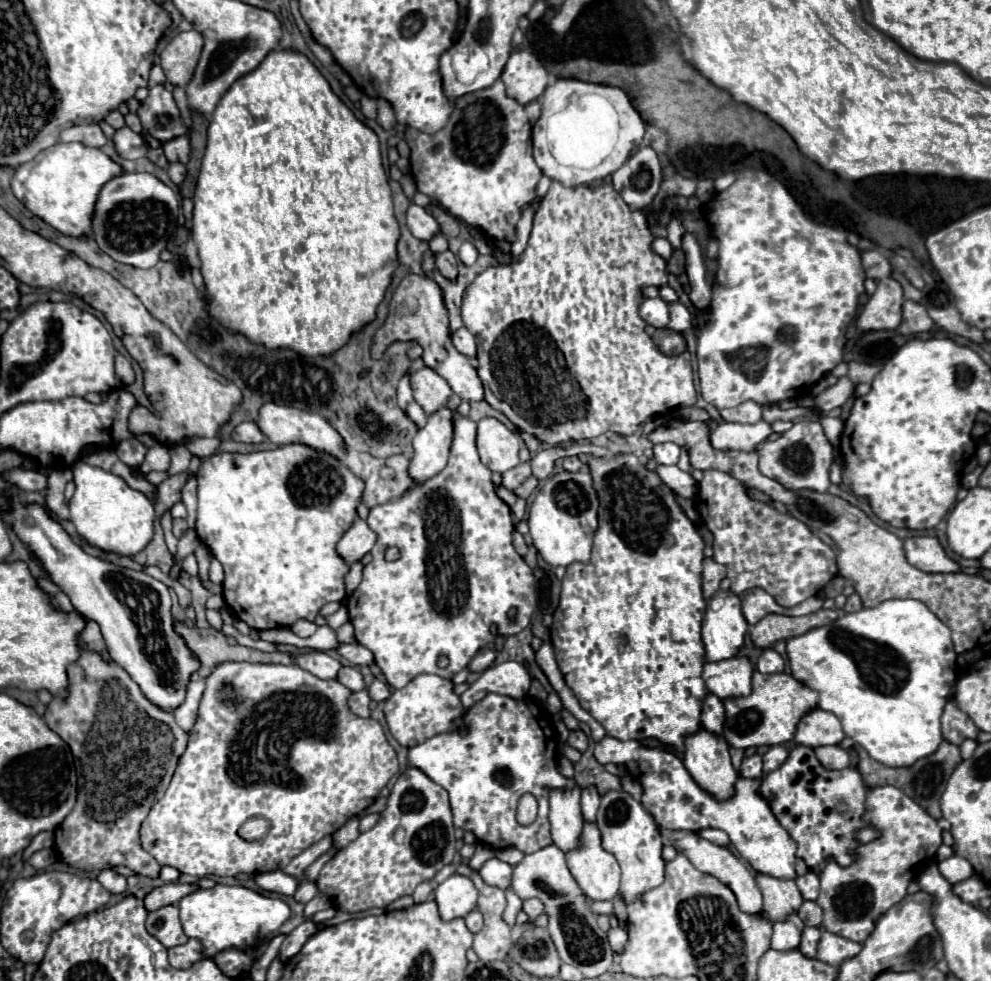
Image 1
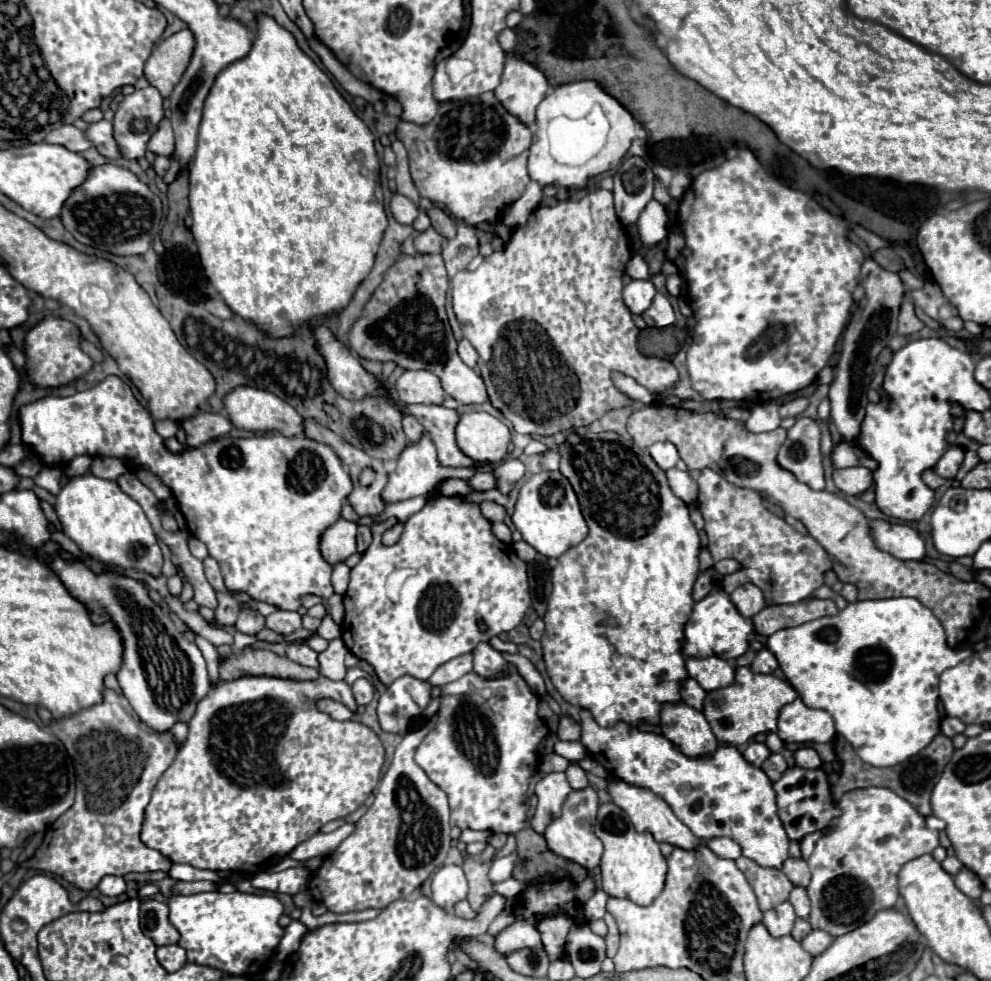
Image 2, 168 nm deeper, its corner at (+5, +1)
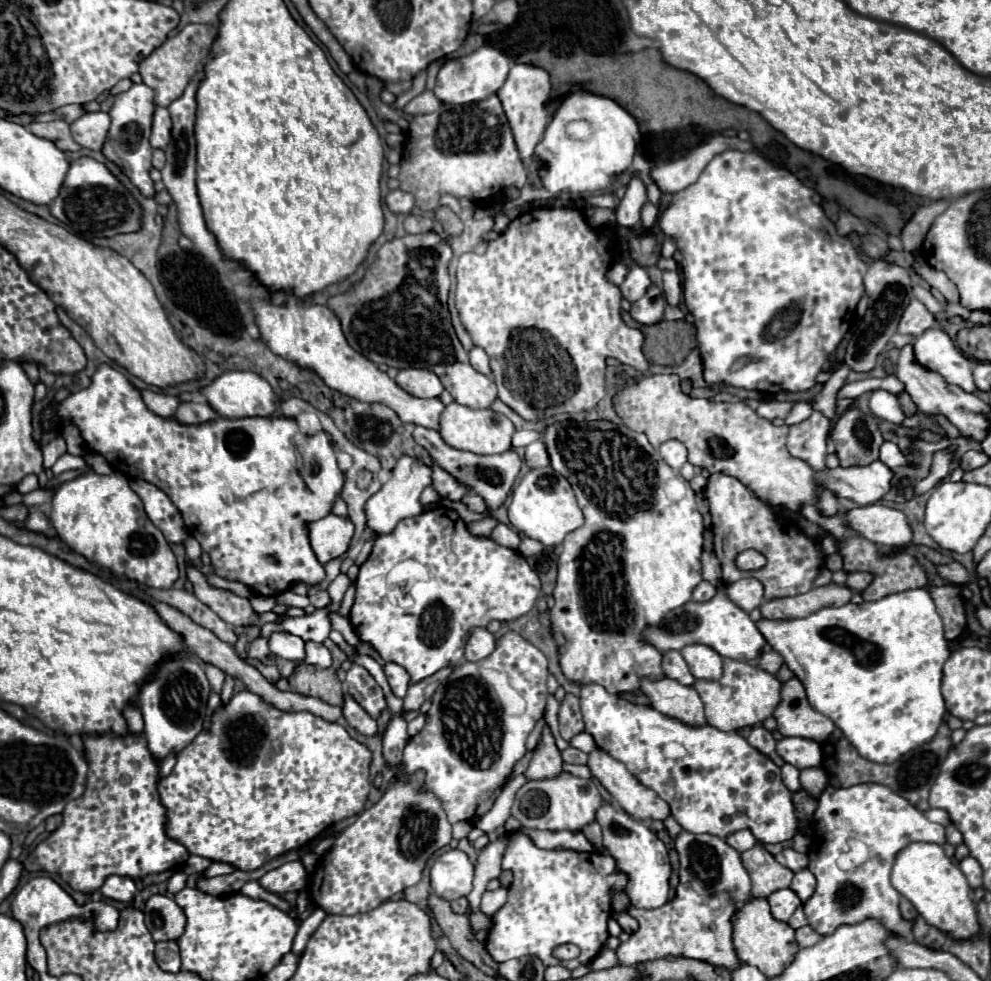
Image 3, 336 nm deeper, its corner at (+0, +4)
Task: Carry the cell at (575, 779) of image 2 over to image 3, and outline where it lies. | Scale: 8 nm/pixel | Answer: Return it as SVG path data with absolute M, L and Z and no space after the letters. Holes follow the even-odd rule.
M568 746L564 752L562 752L562 760L568 762L568 764L586 764L586 754L574 746Z

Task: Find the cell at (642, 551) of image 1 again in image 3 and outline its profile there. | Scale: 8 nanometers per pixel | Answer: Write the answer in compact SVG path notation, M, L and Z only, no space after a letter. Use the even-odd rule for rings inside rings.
M564 420L564 422L554 422L550 424L544 432L542 432L542 440L546 444L546 450L550 452L550 466L562 474L578 500L578 506L584 514L584 524L580 528L576 528L574 532L570 532L562 544L562 554L558 560L558 582L554 588L554 608L550 610L552 616L552 634L560 636L560 666L562 672L568 680L576 682L576 684L588 684L588 682L596 682L600 686L604 686L608 692L620 694L620 692L634 692L640 690L640 678L652 678L658 680L662 676L662 652L658 652L656 648L652 648L650 644L646 644L642 640L642 630L650 624L660 624L666 616L666 612L686 604L688 600L692 600L692 592L694 588L702 582L702 572L700 572L700 554L702 554L702 532L704 532L704 524L702 524L702 514L696 510L696 502L694 502L694 490L690 488L690 484L682 478L682 474L678 470L672 470L662 456L658 456L658 450L652 448L652 444L646 440L644 434L634 432L622 424L614 424L608 420L596 420L596 422L574 422L574 420Z

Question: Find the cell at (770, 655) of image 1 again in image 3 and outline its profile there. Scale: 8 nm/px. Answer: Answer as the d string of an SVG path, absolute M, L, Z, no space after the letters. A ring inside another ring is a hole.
M774 650L760 656L760 668L766 670L766 672L770 672L770 674L776 674L782 664L784 664L784 658L778 652L774 652Z

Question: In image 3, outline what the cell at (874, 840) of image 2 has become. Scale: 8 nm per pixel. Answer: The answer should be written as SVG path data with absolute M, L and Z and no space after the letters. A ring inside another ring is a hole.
M858 784L850 788L828 786L818 800L810 828L814 830L810 846L810 870L816 876L816 890L810 900L802 904L808 926L824 936L842 924L858 924L866 918L876 918L888 930L910 936L912 926L906 926L906 920L900 914L900 896L890 884L890 870L896 852L910 842L944 844L944 826L928 822L926 816L908 800L882 784ZM850 838L862 840L868 846L870 860L866 860L864 866L854 872L844 872L838 868L836 858L842 854L842 848L846 848L844 844Z

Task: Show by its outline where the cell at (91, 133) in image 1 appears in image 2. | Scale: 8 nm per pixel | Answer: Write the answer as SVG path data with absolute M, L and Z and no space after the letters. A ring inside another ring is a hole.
M61 125L59 129L51 131L45 137L45 143L57 143L57 145L63 145L77 153L81 153L93 145L93 143L89 143L89 139L85 139L85 133L81 129L77 129L75 125Z

